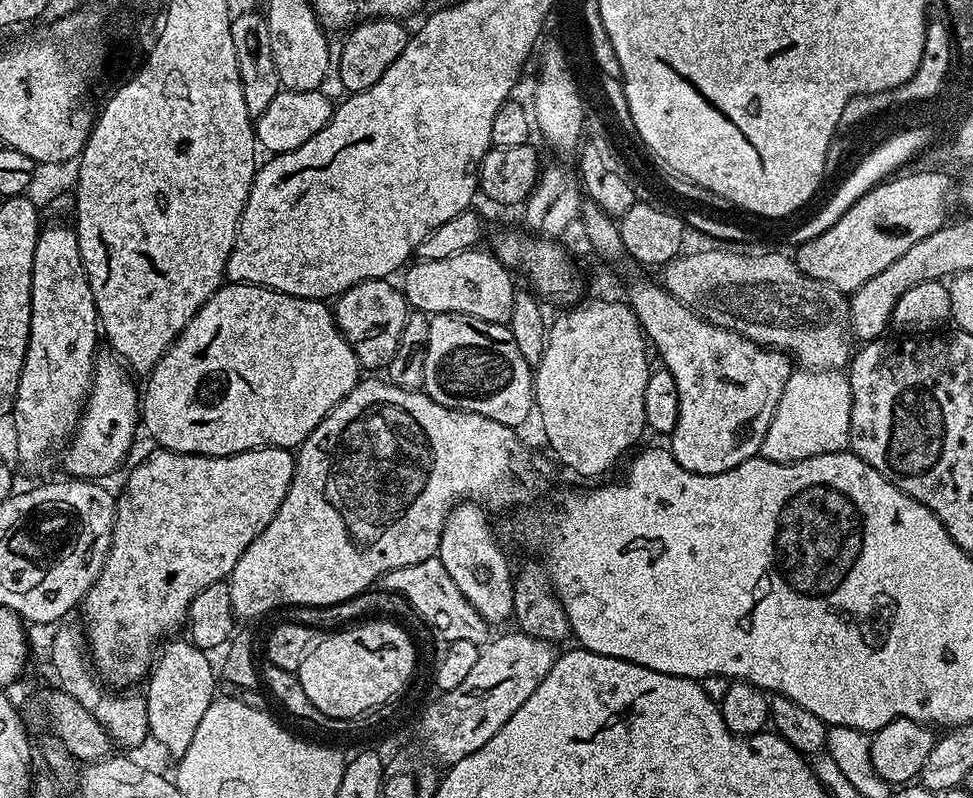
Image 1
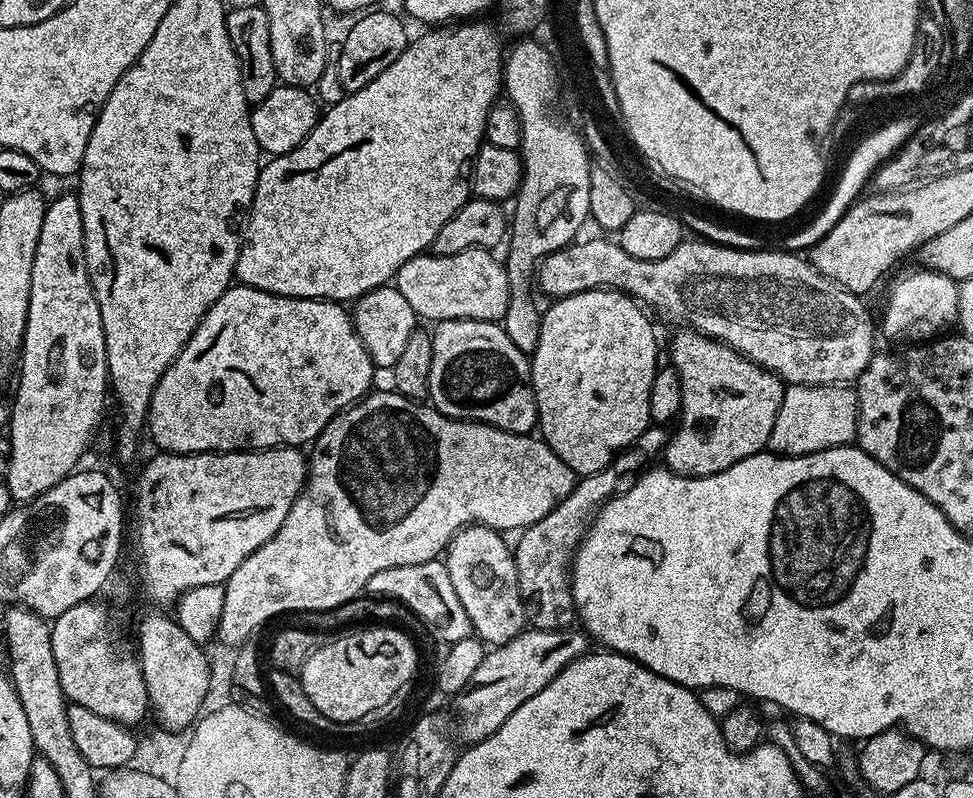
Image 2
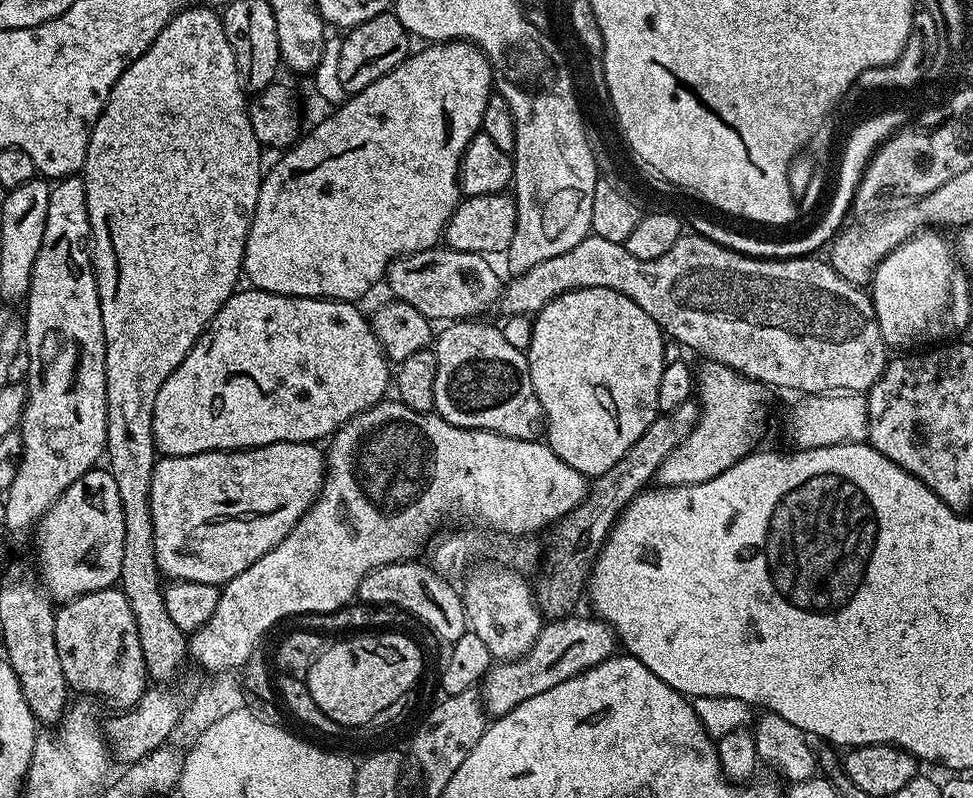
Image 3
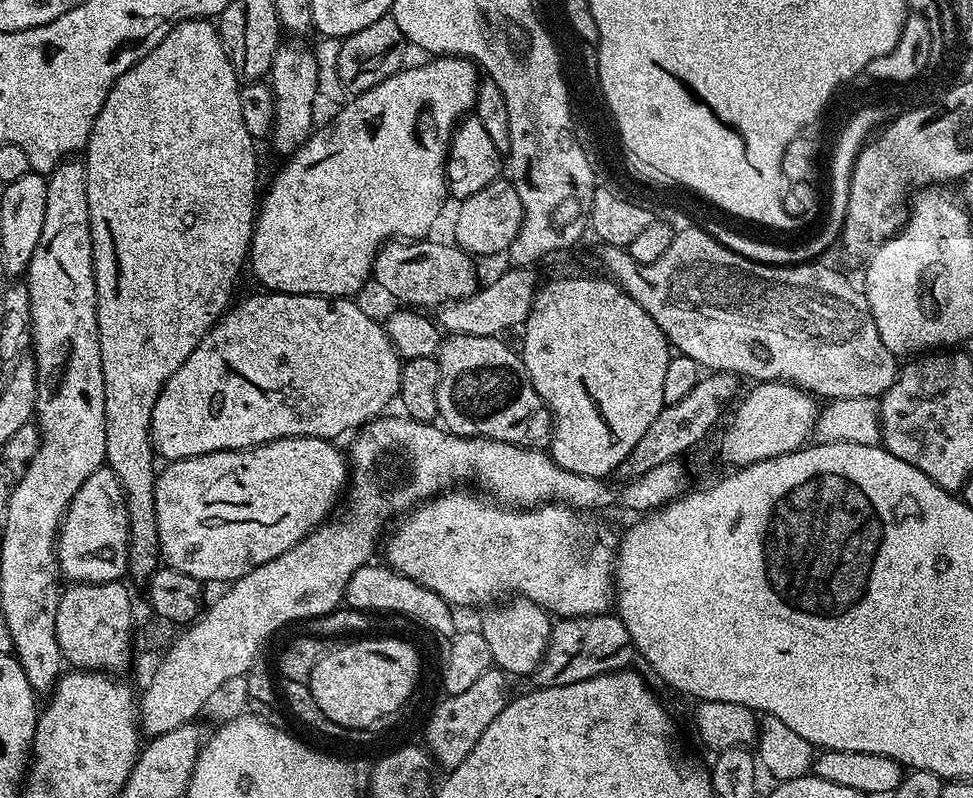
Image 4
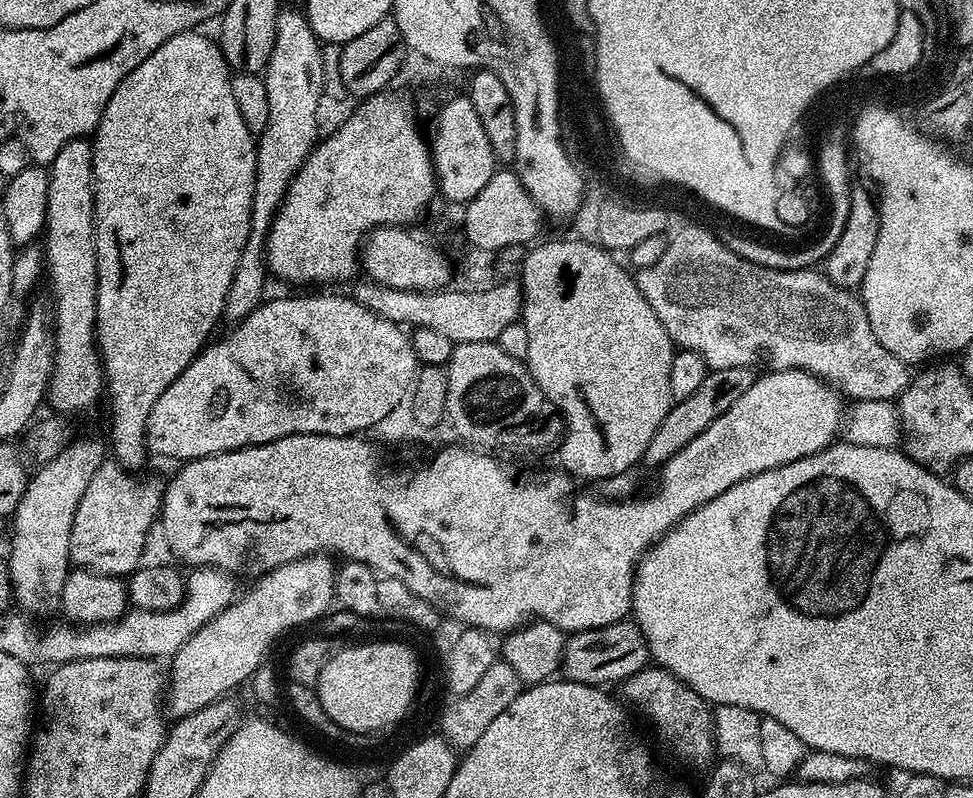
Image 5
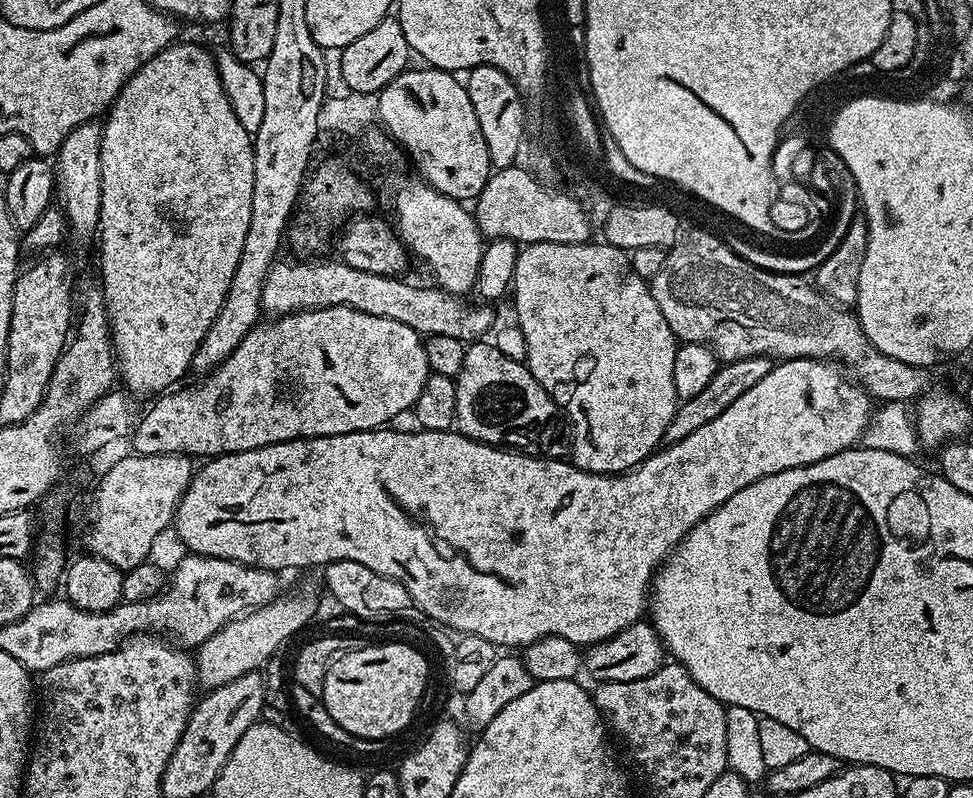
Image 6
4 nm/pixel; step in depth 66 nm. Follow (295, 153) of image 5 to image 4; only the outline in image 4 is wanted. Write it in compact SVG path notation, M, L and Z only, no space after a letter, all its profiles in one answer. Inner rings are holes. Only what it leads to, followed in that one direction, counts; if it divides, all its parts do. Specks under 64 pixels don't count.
M281 43L280 49L274 54L270 87L274 102L270 141L272 140L273 150L281 152L281 157L287 158L298 151L314 131L312 119L316 116L316 100L320 96L315 51L311 47L303 48L300 44Z

